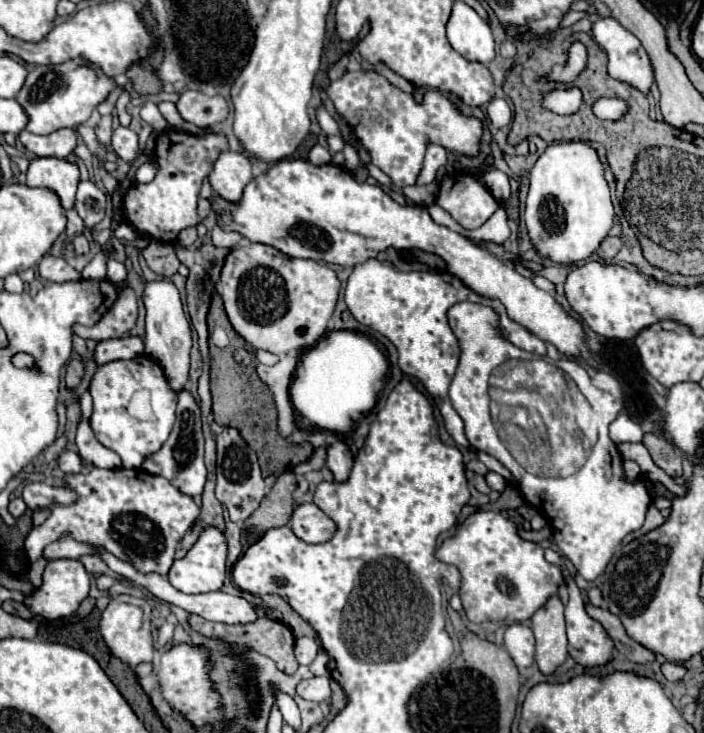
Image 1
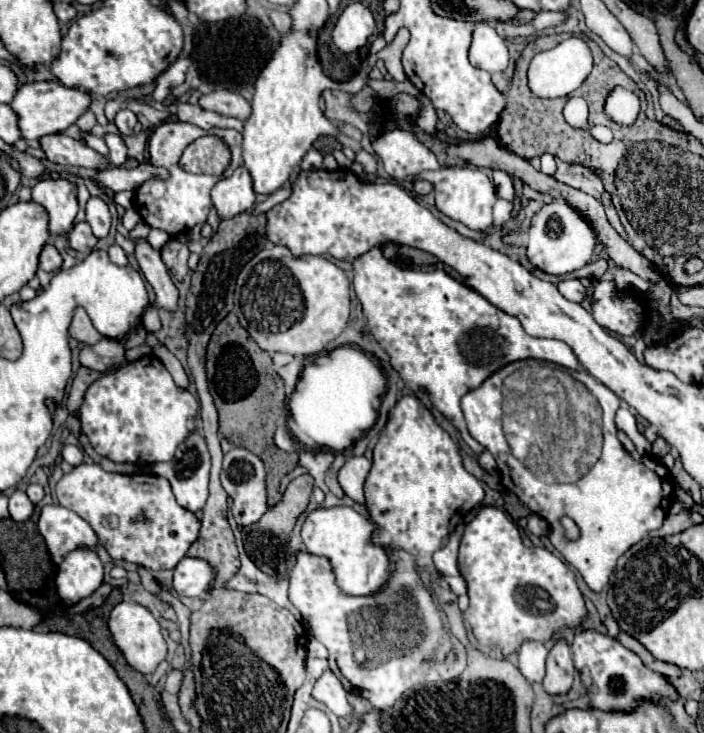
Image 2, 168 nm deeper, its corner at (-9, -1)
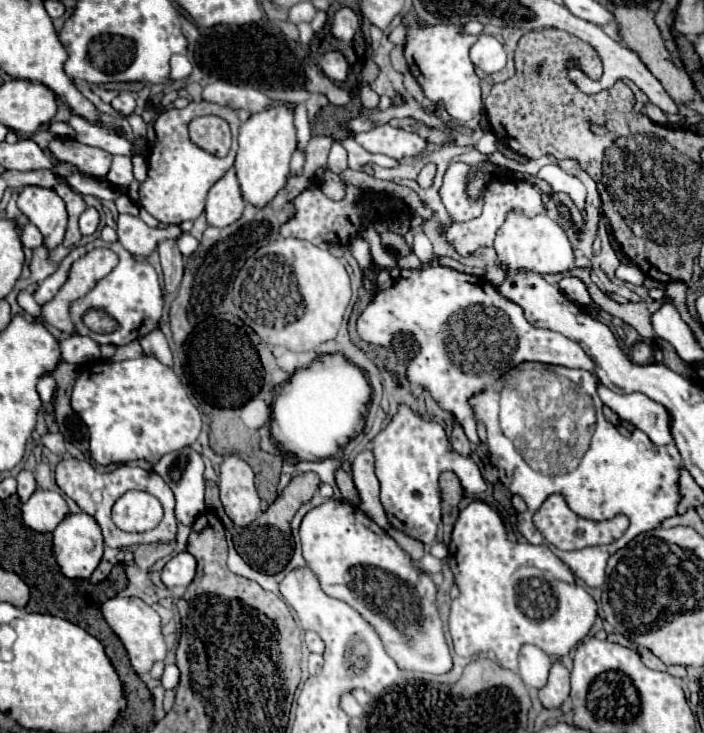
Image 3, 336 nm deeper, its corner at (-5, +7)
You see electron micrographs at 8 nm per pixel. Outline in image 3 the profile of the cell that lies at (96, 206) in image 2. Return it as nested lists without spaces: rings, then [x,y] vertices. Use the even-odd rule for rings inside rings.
[[[88,208],[82,216],[80,216],[80,232],[82,232],[82,236],[90,236],[90,234],[94,234],[94,230],[98,228],[98,212],[96,212],[96,208]]]

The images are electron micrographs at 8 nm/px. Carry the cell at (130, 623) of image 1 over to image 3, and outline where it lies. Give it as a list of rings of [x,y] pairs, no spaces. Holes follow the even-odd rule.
[[[110,598],[108,602],[102,604],[102,614],[104,620],[108,622],[108,626],[116,632],[116,636],[122,640],[128,656],[130,656],[130,664],[136,670],[138,676],[150,672],[152,664],[158,660],[166,658],[166,642],[160,630],[160,616],[140,598]]]

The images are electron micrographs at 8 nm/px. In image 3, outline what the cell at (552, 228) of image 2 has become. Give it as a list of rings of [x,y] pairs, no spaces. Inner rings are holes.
[[[508,212],[504,224],[496,232],[494,250],[498,254],[498,260],[496,260],[494,268],[484,274],[486,280],[492,282],[494,286],[500,286],[506,280],[506,270],[562,274],[562,272],[568,272],[574,264],[574,250],[570,246],[566,232],[554,220],[550,220],[546,214],[538,214],[534,218],[520,216],[520,220],[510,220],[510,212]]]

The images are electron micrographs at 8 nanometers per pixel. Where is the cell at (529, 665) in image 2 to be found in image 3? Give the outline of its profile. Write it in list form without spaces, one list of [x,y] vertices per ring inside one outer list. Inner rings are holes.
[[[524,646],[520,650],[520,678],[528,688],[542,688],[548,680],[548,670],[552,666],[552,658],[548,658],[536,646]]]

